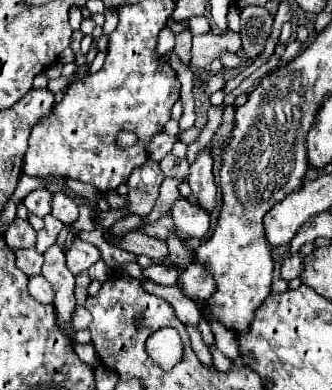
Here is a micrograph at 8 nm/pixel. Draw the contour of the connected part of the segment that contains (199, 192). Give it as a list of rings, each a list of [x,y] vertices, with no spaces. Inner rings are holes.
[[[205,147],[201,153],[197,153],[197,159],[191,163],[191,173],[187,179],[193,195],[199,199],[199,205],[209,213],[215,207],[215,195],[217,195],[217,185],[213,181],[211,169],[213,169],[213,159],[209,147]]]

